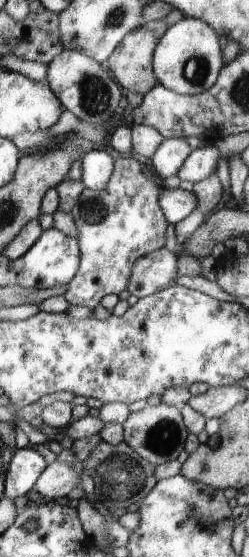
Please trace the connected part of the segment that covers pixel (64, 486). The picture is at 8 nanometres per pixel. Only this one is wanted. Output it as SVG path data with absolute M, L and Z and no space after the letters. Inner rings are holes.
M55 460L44 469L33 490L46 499L64 502L64 496L66 497L71 490L78 487L77 473L74 468L68 463Z

